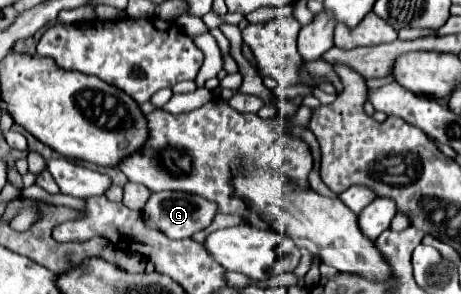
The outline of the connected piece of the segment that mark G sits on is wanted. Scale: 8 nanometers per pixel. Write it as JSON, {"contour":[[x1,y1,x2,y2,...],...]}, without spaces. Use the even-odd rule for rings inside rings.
{"contour":[[174,191,152,193,150,199,146,201,144,211,142,211,144,225,148,229,162,231,170,239,192,237,194,233,210,227,214,215,216,215,216,205,212,205,210,201,204,201,204,197,196,197,196,195,188,195,188,193,178,193,178,191,176,193]]}

